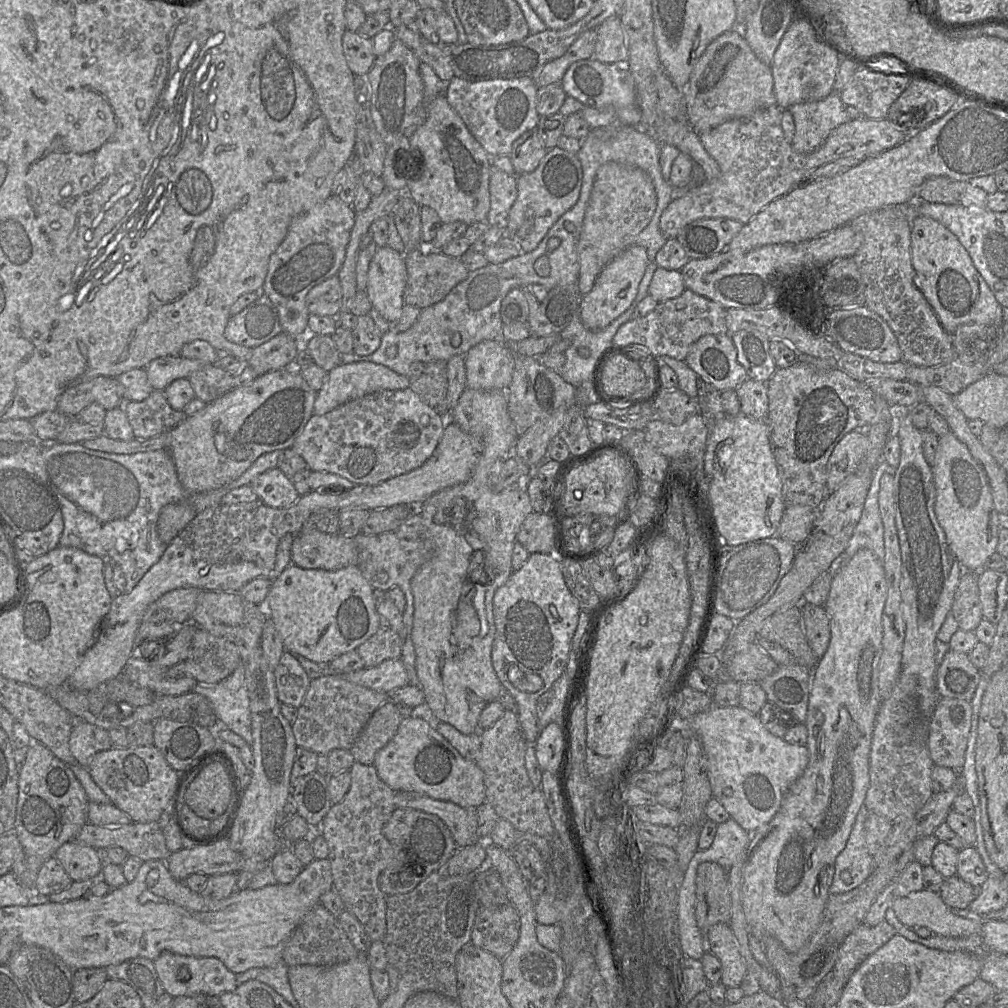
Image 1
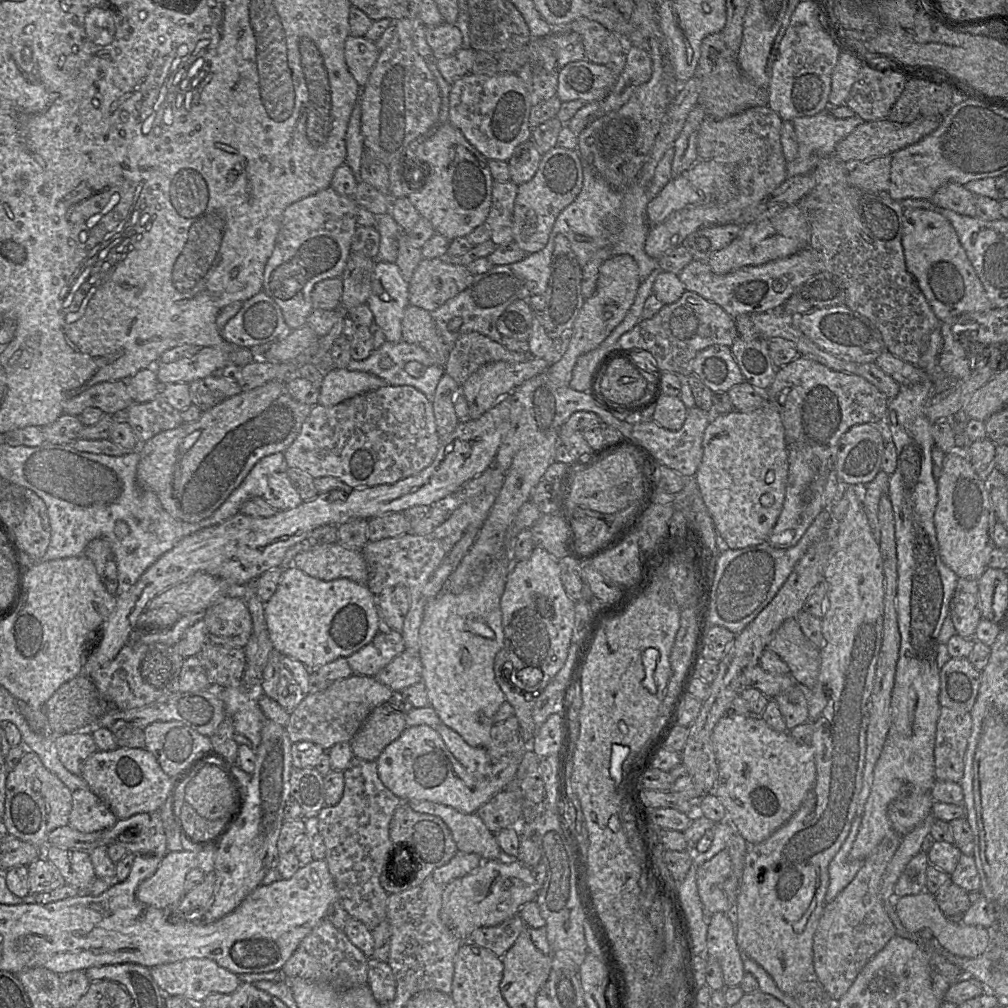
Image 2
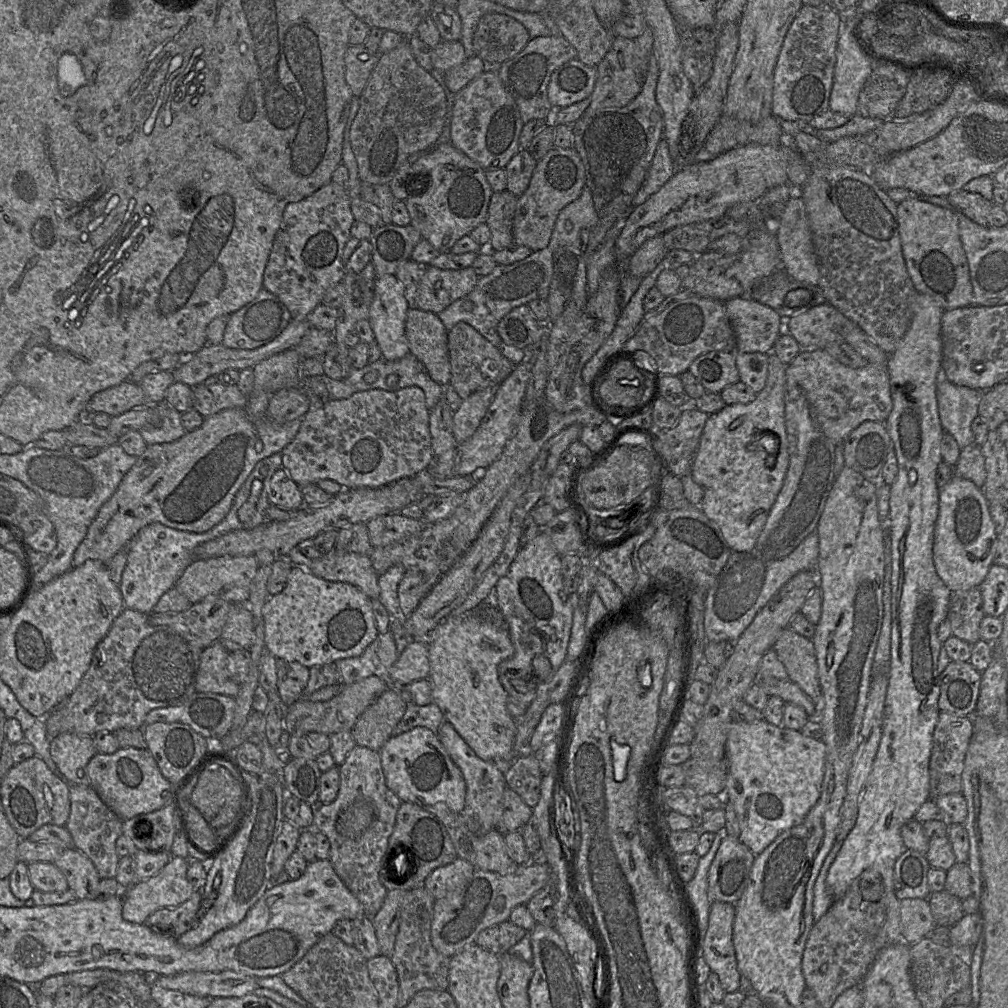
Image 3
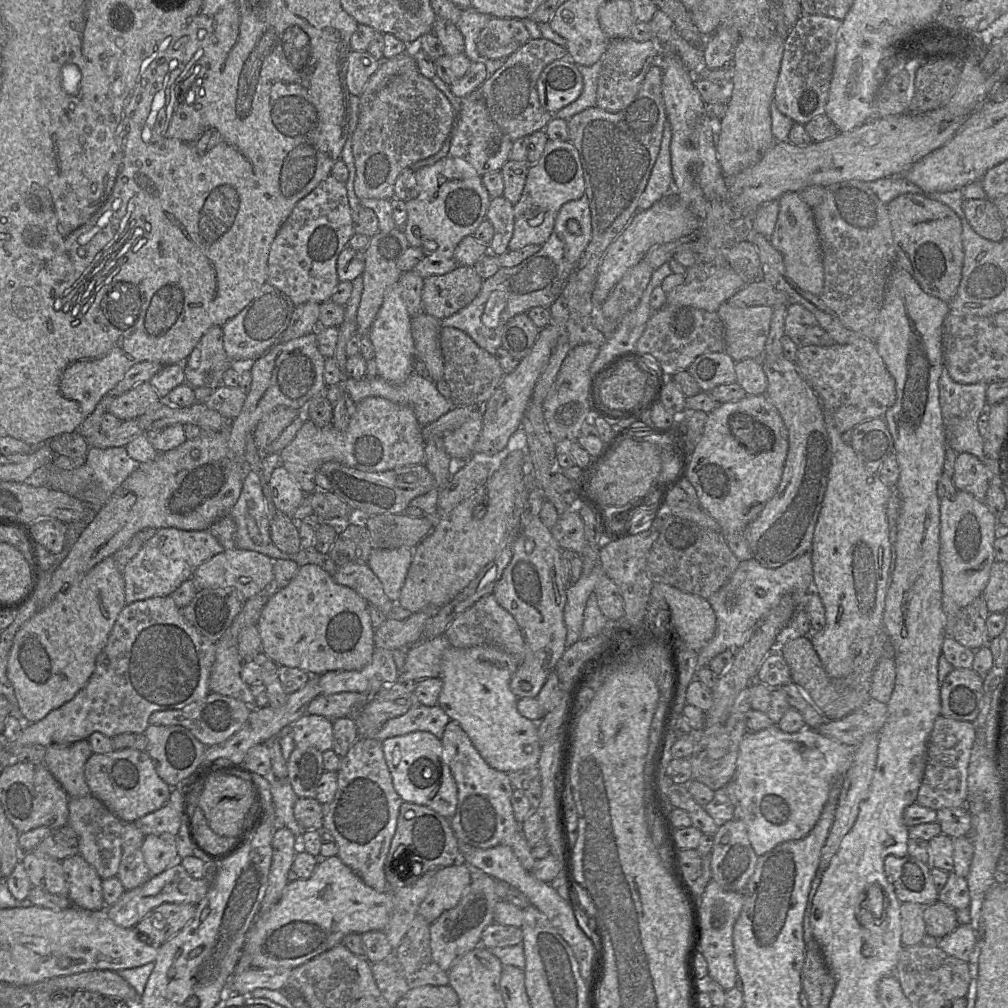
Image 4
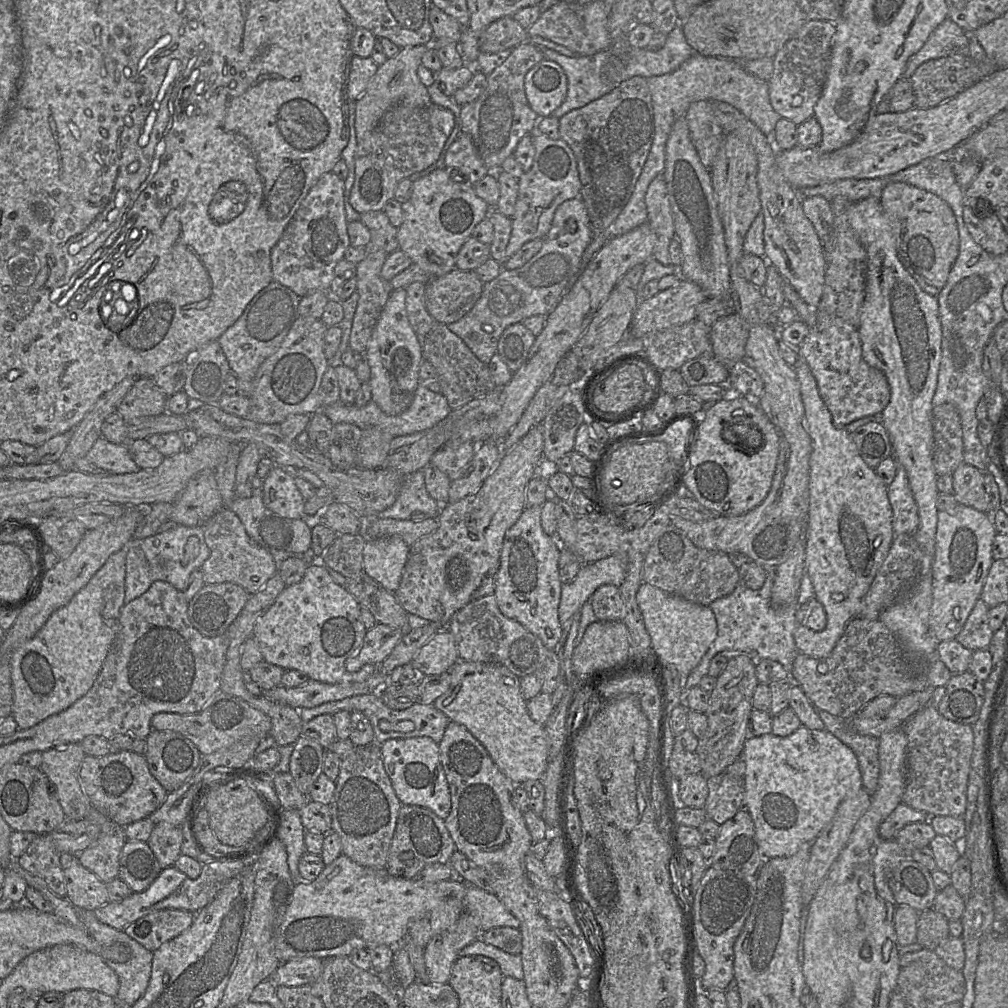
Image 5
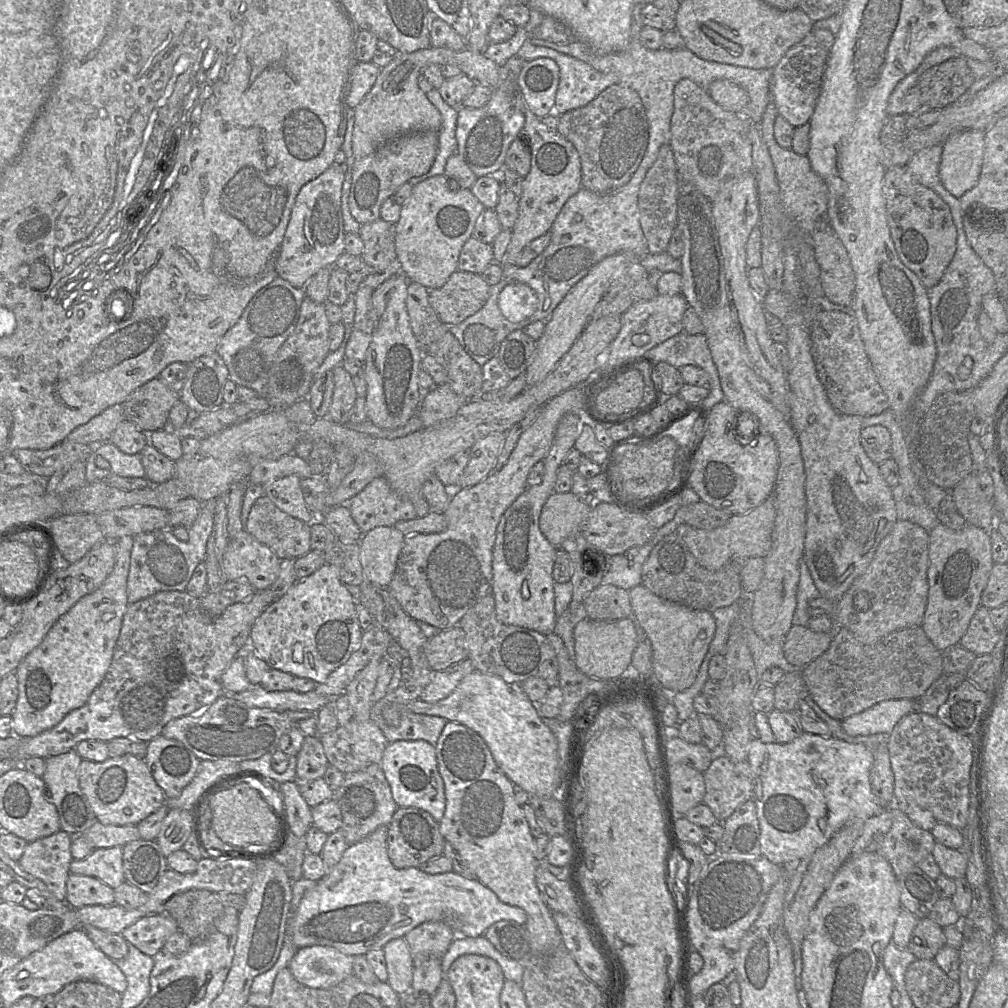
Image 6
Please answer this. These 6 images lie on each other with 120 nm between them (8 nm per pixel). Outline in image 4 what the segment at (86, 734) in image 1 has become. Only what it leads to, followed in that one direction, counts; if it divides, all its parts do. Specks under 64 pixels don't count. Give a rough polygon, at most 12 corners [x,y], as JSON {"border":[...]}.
{"border":[[88,740],[44,748],[43,763],[69,798],[91,794]]}

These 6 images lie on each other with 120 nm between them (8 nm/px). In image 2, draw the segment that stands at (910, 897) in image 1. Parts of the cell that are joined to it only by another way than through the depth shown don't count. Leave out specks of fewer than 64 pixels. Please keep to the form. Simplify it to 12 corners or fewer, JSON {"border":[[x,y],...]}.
{"border":[[924,890],[894,900],[904,928],[930,930],[947,953],[975,958],[992,930],[951,921]]}

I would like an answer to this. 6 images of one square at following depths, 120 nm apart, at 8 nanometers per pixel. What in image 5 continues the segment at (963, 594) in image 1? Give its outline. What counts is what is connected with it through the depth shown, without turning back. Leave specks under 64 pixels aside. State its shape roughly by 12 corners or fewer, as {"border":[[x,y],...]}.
{"border":[[979,598],[955,640],[971,651],[988,649],[994,633]]}

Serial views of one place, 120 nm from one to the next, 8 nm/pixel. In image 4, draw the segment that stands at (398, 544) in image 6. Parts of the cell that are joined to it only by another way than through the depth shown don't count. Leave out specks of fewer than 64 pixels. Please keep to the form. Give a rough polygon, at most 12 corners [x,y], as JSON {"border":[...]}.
{"border":[[373,548],[367,565],[397,605],[412,548]]}

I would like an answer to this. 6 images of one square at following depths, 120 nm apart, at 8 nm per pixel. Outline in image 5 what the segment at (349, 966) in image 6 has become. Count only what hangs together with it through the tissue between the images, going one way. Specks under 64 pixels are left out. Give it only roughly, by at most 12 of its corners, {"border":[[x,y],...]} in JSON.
{"border":[[324,960],[281,962],[268,980],[277,986],[314,983]]}

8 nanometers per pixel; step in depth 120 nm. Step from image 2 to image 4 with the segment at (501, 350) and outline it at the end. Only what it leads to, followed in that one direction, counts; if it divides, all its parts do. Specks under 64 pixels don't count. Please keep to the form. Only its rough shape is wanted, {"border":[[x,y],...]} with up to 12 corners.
{"border":[[442,327],[453,406],[483,405],[505,375],[467,333]]}

